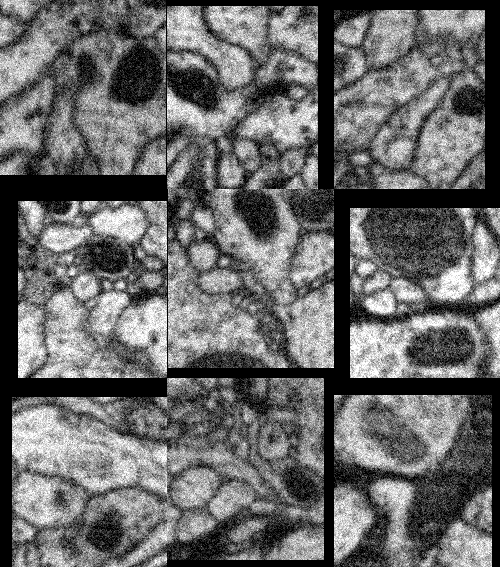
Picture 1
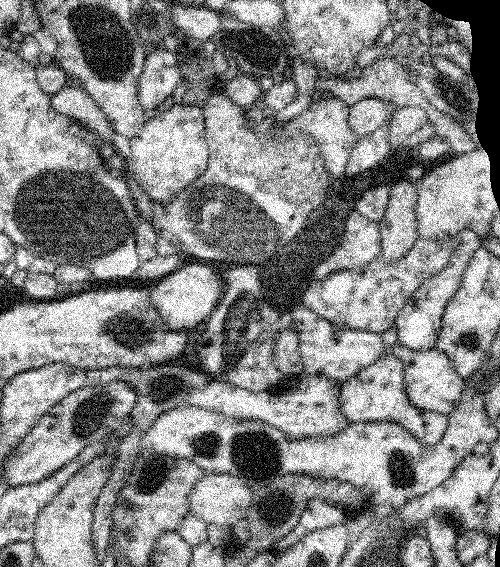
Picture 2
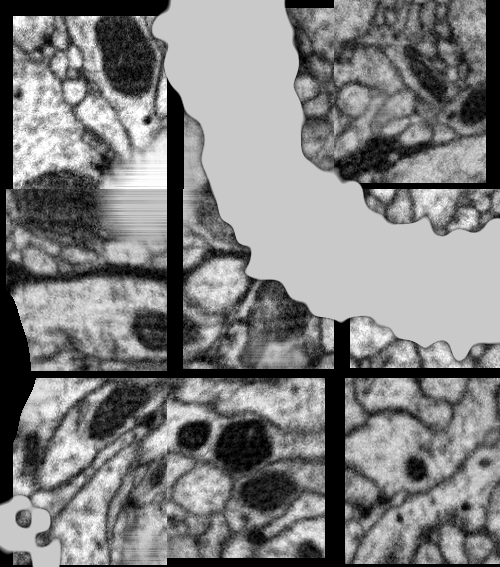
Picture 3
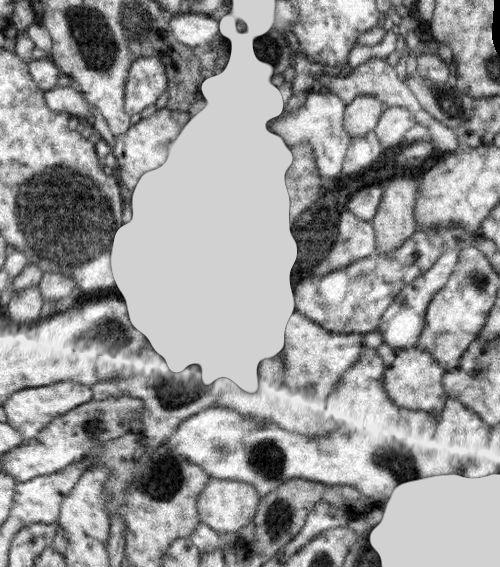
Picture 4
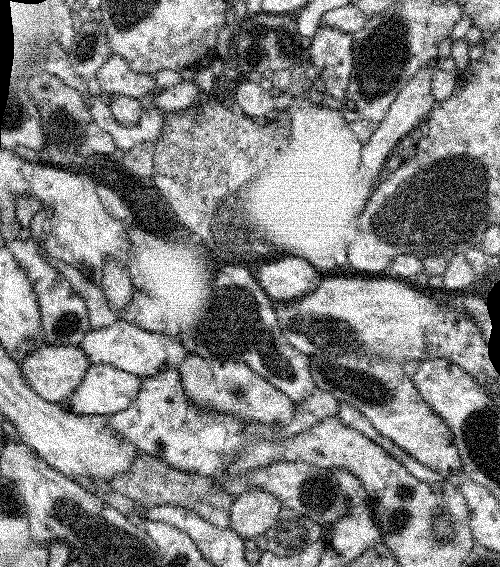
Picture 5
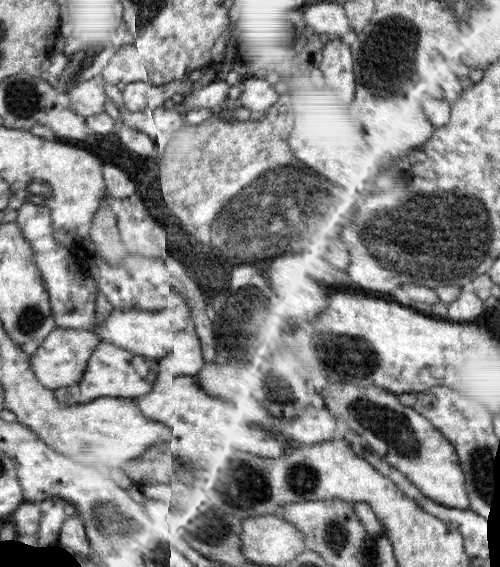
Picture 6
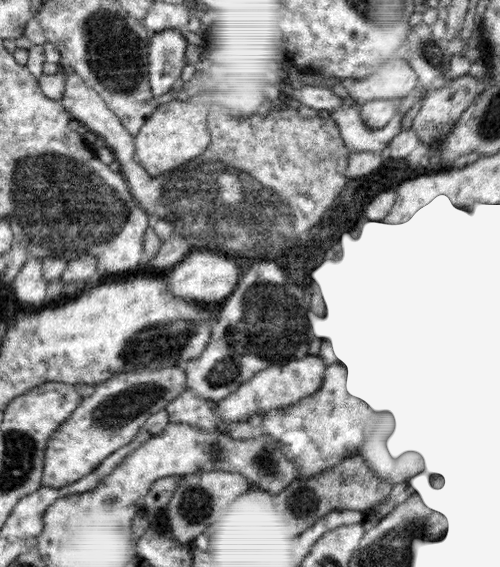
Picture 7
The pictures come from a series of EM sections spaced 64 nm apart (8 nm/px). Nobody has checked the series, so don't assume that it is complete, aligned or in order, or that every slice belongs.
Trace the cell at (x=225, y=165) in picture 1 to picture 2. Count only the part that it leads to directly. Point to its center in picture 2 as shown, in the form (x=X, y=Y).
(x=416, y=558)

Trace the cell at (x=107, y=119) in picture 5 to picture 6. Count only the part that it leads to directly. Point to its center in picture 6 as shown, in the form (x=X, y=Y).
(x=164, y=125)

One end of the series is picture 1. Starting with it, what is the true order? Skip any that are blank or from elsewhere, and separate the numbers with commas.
1, 4, 2, 3, 6, 7, 5

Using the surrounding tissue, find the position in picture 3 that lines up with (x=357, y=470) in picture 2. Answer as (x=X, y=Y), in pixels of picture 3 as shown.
(x=368, y=465)

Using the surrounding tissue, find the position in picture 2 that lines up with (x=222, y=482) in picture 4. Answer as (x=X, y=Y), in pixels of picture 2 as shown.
(x=209, y=474)

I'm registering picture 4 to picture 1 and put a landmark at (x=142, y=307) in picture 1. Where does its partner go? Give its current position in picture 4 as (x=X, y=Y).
(x=301, y=105)

